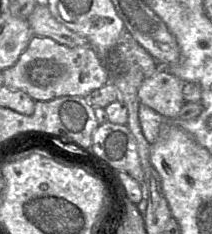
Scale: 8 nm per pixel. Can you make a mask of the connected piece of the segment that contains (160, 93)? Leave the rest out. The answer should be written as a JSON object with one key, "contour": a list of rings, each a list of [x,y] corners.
{"contour":[[[159,69],[138,88],[139,101],[167,119],[176,119],[185,104],[184,84],[167,70]]]}

